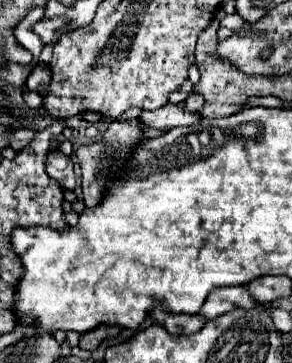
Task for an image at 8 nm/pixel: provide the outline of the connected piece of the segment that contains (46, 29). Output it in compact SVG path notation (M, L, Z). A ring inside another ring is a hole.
M42 19L34 25L34 31L42 37L44 43L52 43L54 41L54 31L60 29L66 23L66 19Z

